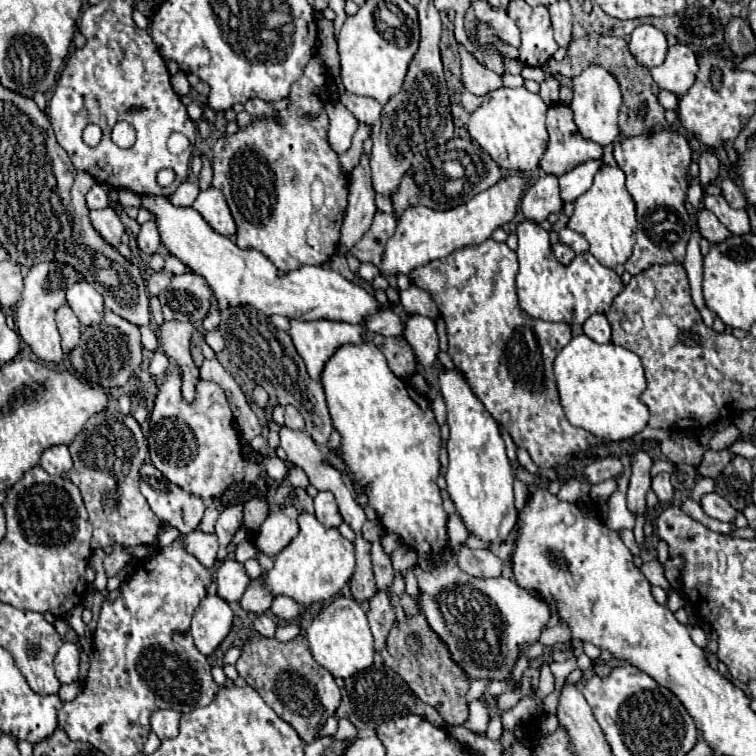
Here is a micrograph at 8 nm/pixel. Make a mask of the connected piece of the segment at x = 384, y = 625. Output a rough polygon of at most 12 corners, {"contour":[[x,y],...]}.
{"contour":[[387,591],[369,601],[367,619],[381,651],[395,621],[395,607]]}

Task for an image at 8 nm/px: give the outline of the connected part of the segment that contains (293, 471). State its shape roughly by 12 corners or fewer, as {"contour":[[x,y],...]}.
{"contour":[[289,469],[287,479],[293,487],[309,485],[305,471]]}

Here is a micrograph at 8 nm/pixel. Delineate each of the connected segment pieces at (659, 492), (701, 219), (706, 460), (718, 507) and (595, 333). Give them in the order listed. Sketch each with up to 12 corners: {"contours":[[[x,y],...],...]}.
{"contours":[[[669,473],[653,477],[653,487],[659,501],[673,499]],[[699,209],[697,227],[709,243],[731,233],[707,209]],[[705,451],[697,471],[715,479],[731,459],[725,451]],[[717,493],[701,499],[703,511],[719,521],[735,521],[737,511]],[[591,315],[583,333],[595,343],[611,341],[611,325],[605,315]]]}

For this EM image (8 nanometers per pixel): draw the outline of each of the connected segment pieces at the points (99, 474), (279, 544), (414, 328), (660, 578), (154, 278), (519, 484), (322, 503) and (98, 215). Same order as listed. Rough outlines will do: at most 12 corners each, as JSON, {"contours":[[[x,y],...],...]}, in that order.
{"contours":[[[115,405],[69,443],[93,549],[157,543],[147,439]],[[295,505],[269,513],[255,531],[257,551],[281,553],[299,531]],[[429,317],[405,321],[405,341],[425,369],[437,363],[439,341]],[[657,561],[643,563],[641,573],[665,591],[669,583]],[[153,273],[147,281],[151,295],[159,295],[169,285],[169,275]],[[515,477],[515,505],[521,509],[529,487]],[[319,491],[315,517],[327,527],[339,527],[343,519],[333,493]],[[111,207],[91,211],[91,223],[109,245],[119,245],[123,223]]]}

